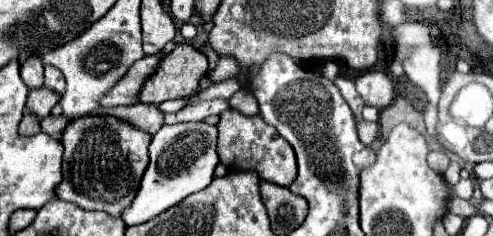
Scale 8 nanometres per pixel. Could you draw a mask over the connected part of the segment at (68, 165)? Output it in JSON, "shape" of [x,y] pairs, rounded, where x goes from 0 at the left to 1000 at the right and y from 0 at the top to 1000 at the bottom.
{"shape":[[[172,492],[140,517],[124,576],[124,610],[132,627],[128,644],[128,763],[112,797],[112,831],[136,856],[156,864],[168,890],[209,890],[225,915],[241,915],[254,873],[262,873],[266,839],[278,822],[278,788],[286,771],[286,746],[302,695],[302,627],[306,576],[290,551],[270,542],[258,517],[245,517],[229,492]]]}

